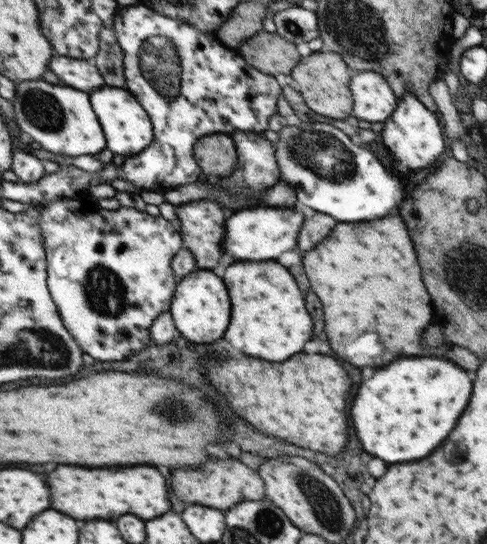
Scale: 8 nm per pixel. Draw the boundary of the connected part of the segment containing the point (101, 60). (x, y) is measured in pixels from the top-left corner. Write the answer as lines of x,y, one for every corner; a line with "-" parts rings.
104,26
100,30
100,50
92,58
106,84
114,87
125,86
123,54
112,27

